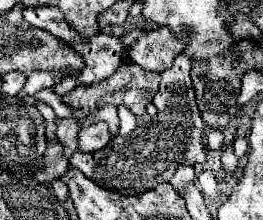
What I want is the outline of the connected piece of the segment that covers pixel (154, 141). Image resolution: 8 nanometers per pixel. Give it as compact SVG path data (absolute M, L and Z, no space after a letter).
M185 52L181 53L173 65L161 73L159 91L153 97L153 105L159 113L151 119L149 129L135 129L129 135L117 135L97 153L71 155L69 163L87 179L121 195L137 195L151 189L153 183L169 181L181 161L187 161L189 165L205 163L203 119L197 109L195 91L189 77L193 59Z

